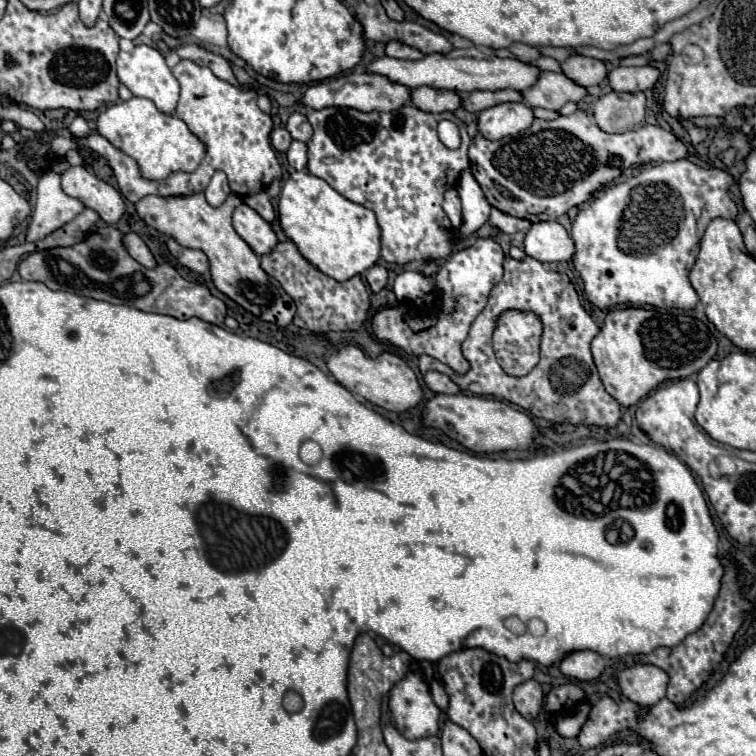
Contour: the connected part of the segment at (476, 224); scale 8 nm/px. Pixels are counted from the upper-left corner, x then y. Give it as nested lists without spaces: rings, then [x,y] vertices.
[[[465,169],[461,173],[457,193],[463,201],[463,225],[459,227],[457,235],[467,237],[467,235],[475,233],[481,227],[481,223],[485,223],[485,219],[491,213],[491,205],[487,203],[479,183],[475,181],[475,177],[471,175],[469,169]]]

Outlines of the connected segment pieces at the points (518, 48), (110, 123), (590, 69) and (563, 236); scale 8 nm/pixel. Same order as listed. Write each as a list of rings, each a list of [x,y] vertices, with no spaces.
[[[513,43],[509,47],[509,55],[515,57],[515,59],[521,59],[521,61],[527,61],[527,63],[537,61],[541,57],[537,47],[531,47],[531,45],[525,45],[525,43]]]
[[[133,97],[129,101],[107,107],[107,111],[103,111],[97,119],[97,133],[111,141],[113,147],[133,157],[141,175],[151,181],[167,179],[177,171],[193,173],[205,155],[205,145],[189,131],[181,119],[161,113],[153,101],[141,97]]]
[[[575,55],[575,57],[569,57],[565,63],[561,63],[561,67],[569,79],[573,79],[575,83],[579,83],[583,87],[597,85],[607,77],[605,63],[601,59],[593,59],[593,57]]]
[[[541,221],[531,225],[523,244],[525,253],[541,263],[571,261],[573,257],[573,239],[557,221]]]

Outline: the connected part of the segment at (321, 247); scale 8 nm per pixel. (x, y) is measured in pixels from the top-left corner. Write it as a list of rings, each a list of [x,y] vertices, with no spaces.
[[[295,171],[289,175],[281,187],[277,211],[283,233],[297,245],[301,255],[313,267],[337,281],[347,281],[353,275],[365,273],[379,259],[381,229],[375,213],[345,199],[323,179],[307,171]]]

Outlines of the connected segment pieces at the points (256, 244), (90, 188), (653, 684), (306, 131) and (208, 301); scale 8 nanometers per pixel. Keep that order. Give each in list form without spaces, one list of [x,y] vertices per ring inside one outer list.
[[[245,203],[233,211],[233,227],[259,257],[267,255],[277,245],[277,235],[273,233],[271,225]]]
[[[69,167],[61,175],[61,189],[69,197],[79,199],[85,207],[97,211],[105,223],[117,223],[126,211],[121,193],[97,179],[85,167]]]
[[[637,663],[625,667],[615,677],[621,693],[637,705],[657,705],[665,697],[667,673],[655,665]]]
[[[291,113],[291,117],[289,117],[289,121],[287,121],[287,131],[291,133],[291,137],[293,139],[297,139],[297,141],[303,141],[303,143],[307,143],[309,139],[311,139],[311,125],[309,125],[309,121],[307,121],[307,117],[303,115],[303,113]]]
[[[101,227],[101,231],[93,231],[85,241],[73,245],[73,247],[55,247],[55,249],[47,249],[47,251],[37,251],[27,255],[21,263],[19,263],[19,275],[23,281],[41,281],[45,283],[49,289],[53,291],[69,291],[81,297],[91,297],[91,299],[99,299],[99,301],[107,301],[107,303],[115,303],[115,305],[129,305],[135,307],[139,311],[147,311],[147,313],[161,313],[161,315],[171,315],[175,319],[191,319],[191,317],[199,317],[207,323],[213,325],[223,325],[227,307],[221,299],[213,297],[209,293],[207,287],[199,285],[199,283],[191,283],[185,281],[171,265],[157,265],[155,269],[145,269],[143,265],[139,265],[123,247],[121,243],[121,233],[115,227]]]

